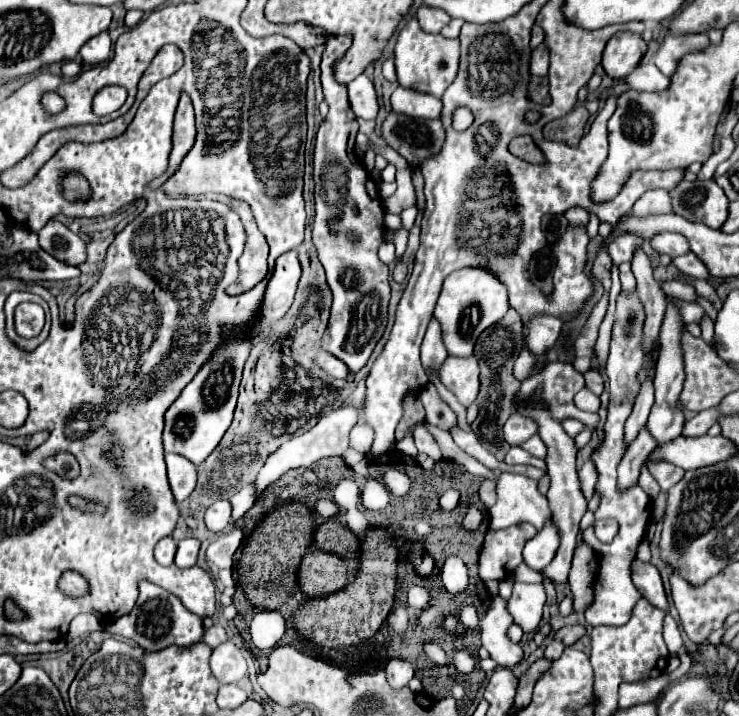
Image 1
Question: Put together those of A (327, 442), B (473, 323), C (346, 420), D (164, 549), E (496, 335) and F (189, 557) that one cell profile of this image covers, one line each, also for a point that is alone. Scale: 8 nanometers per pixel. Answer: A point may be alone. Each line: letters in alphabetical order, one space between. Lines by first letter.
A C
B
D
E
F

